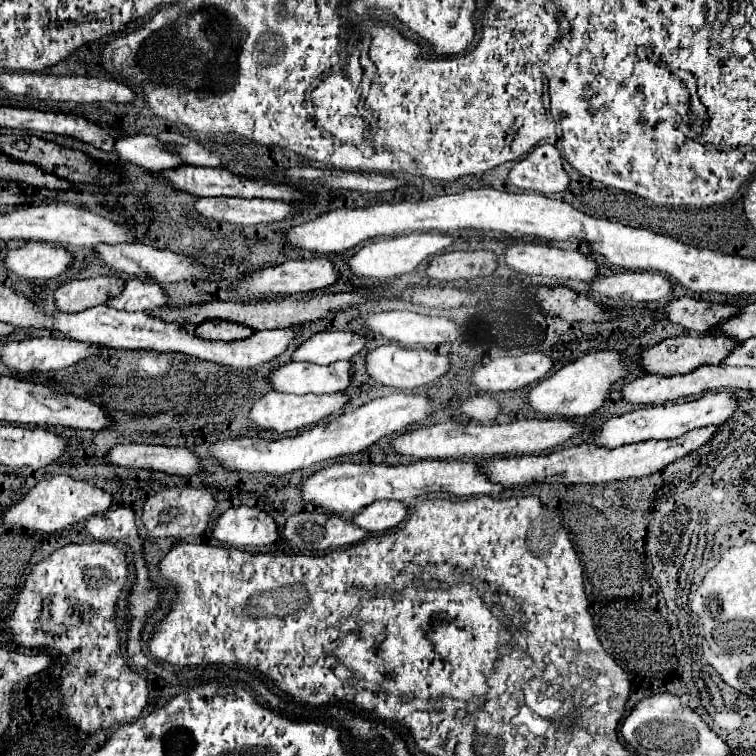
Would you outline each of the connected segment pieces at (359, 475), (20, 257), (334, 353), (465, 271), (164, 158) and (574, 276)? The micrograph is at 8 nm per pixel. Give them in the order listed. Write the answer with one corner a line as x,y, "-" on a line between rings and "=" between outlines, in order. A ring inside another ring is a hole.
420,460
406,466
384,466
372,462
370,464
338,462
308,476
300,484
300,498
308,504
326,510
328,514
350,516
376,500
412,500
416,496
432,492
448,492
454,496
482,496
482,494
498,494
504,490
504,486
486,480
476,466
478,466
476,462
460,462
460,460
=
28,242
22,248
8,250
4,258
4,268
8,274
20,278
38,280
38,278
56,278
72,262
72,254
62,246
=
316,332
304,340
294,352
292,360
312,364
332,364
338,360
350,360
366,346
368,338
354,332
=
444,252
430,260
426,274
440,282
470,280
476,276
490,276
496,268
492,252
=
120,136
114,142
114,152
120,158
138,164
146,170
164,170
184,164
174,152
166,150
154,136
=
512,244
504,250
508,268
556,280
592,280
596,276
596,262
578,250
560,250
546,244

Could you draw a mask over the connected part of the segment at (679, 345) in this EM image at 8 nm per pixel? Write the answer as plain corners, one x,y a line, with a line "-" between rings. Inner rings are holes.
698,334
698,336
678,336
678,338
668,338
648,350
644,350
640,354
640,364
642,364
642,370
646,374
660,374
660,376
674,376
674,374
688,374
692,372
694,368
702,366
702,364
720,364
722,358
726,358
726,354
738,346
736,340
732,338
726,338
726,336
704,336
704,334

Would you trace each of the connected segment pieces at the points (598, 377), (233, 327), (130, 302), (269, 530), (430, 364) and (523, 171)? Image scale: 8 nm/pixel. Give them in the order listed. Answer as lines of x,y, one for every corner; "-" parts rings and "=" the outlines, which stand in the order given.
610,350
594,352
594,354
588,354
588,356
584,356
576,362
570,362
570,364
562,366
552,376
538,382
534,388
528,390
528,394
524,398
524,404
530,410
542,414
544,418
580,418
580,416
588,416
596,408
602,406
610,384
620,380
624,374
626,374
626,370
622,368
620,354
610,352
=
206,320
198,324
194,332
200,338
208,338
208,340
242,340
248,338
254,330
244,324
236,324
228,320
=
126,280
122,292
106,300
106,306
126,312
152,312
166,304
166,296
158,282
=
238,506
230,508
218,516
212,536
226,546
248,548
248,546
266,546
276,542
278,528
274,518
258,508
=
396,342
376,346
376,348
368,350
368,354
366,354
368,376
374,378
376,382
384,384
384,386
392,386
398,390
412,390
412,388
430,384
430,382
438,380
440,376
444,376
448,366
450,366
450,362
442,354
436,354
430,350
410,350
410,348
404,348
=
550,144
536,146
530,154
526,154
526,158
514,162
508,178
516,188
538,194
562,192
570,182
562,168
562,156
558,148

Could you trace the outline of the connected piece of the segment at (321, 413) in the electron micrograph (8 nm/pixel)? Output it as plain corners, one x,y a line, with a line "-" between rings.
268,392
264,394
250,410
248,420
254,428
264,430
264,432
292,432
292,430
302,430
310,428
312,424
338,414
346,406
348,398
344,394
304,394
304,396
294,396
294,394
280,394
280,392

